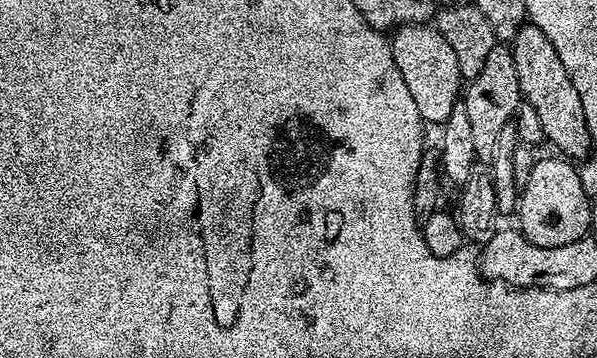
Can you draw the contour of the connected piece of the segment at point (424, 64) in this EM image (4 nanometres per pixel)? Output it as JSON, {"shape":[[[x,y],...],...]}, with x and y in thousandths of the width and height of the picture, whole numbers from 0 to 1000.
{"shape":[[[680,67],[657,92],[655,120],[662,184],[668,184],[668,207],[675,207],[675,229],[682,229],[682,251],[688,260],[695,299],[702,304],[707,338],[714,349],[745,349],[776,257],[769,170],[755,142],[749,106],[742,106],[742,95],[735,95],[730,75]]]}

